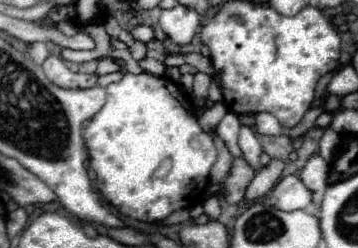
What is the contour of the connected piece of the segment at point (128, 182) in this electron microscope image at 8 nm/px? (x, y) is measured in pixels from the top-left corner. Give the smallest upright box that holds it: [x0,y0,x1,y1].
[83,74,217,220]

